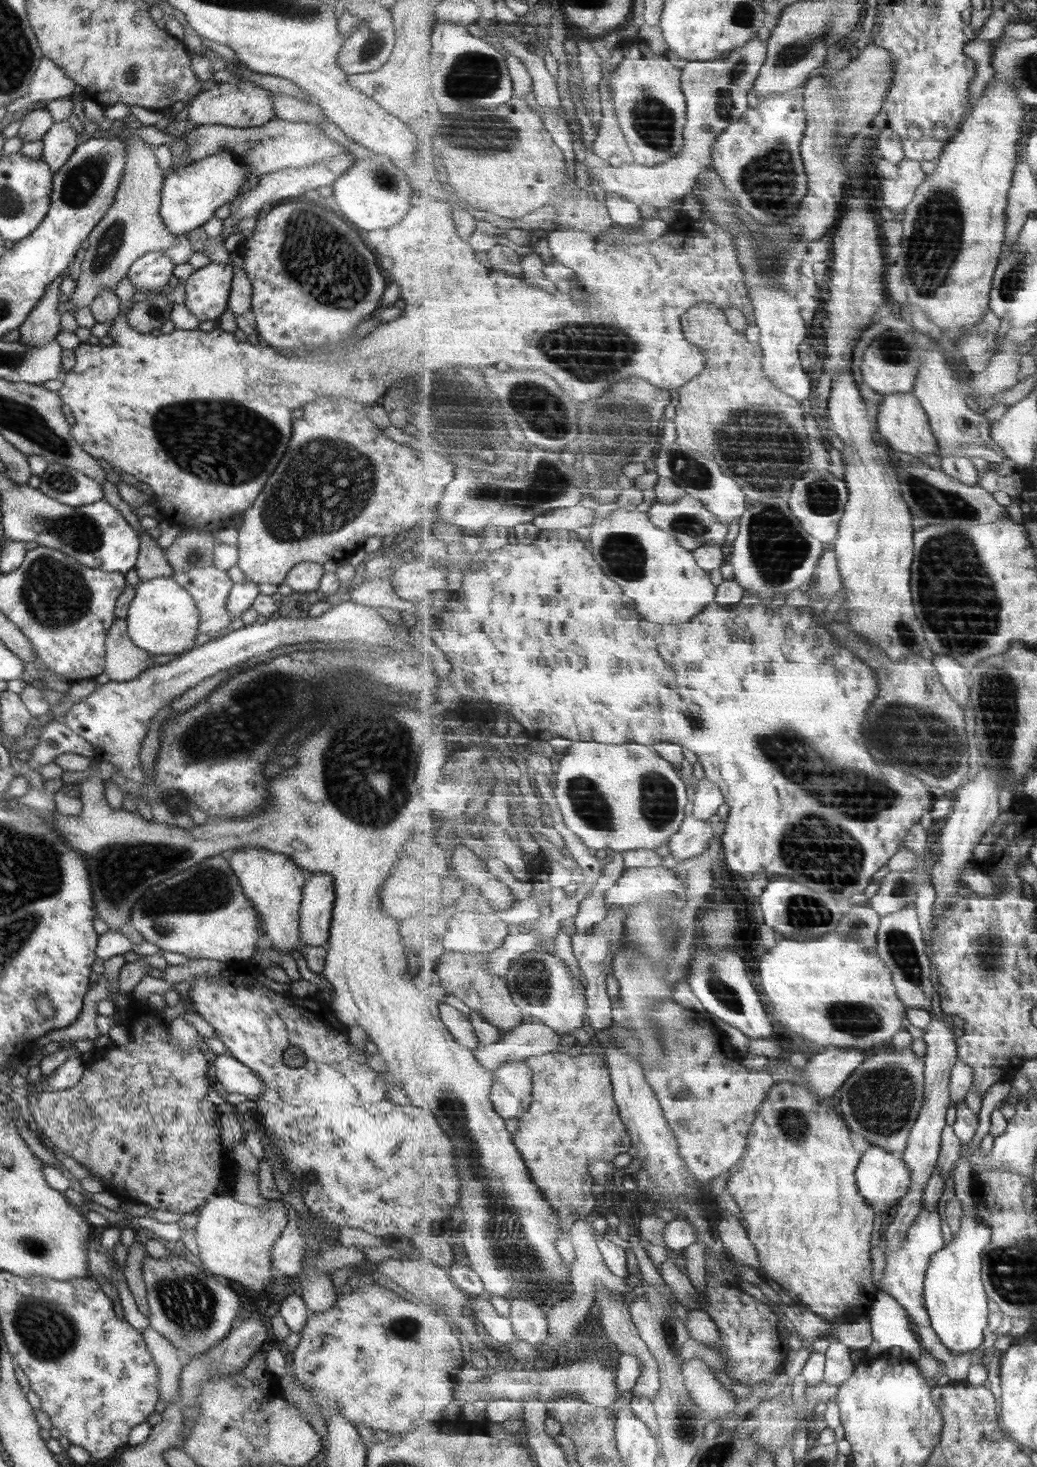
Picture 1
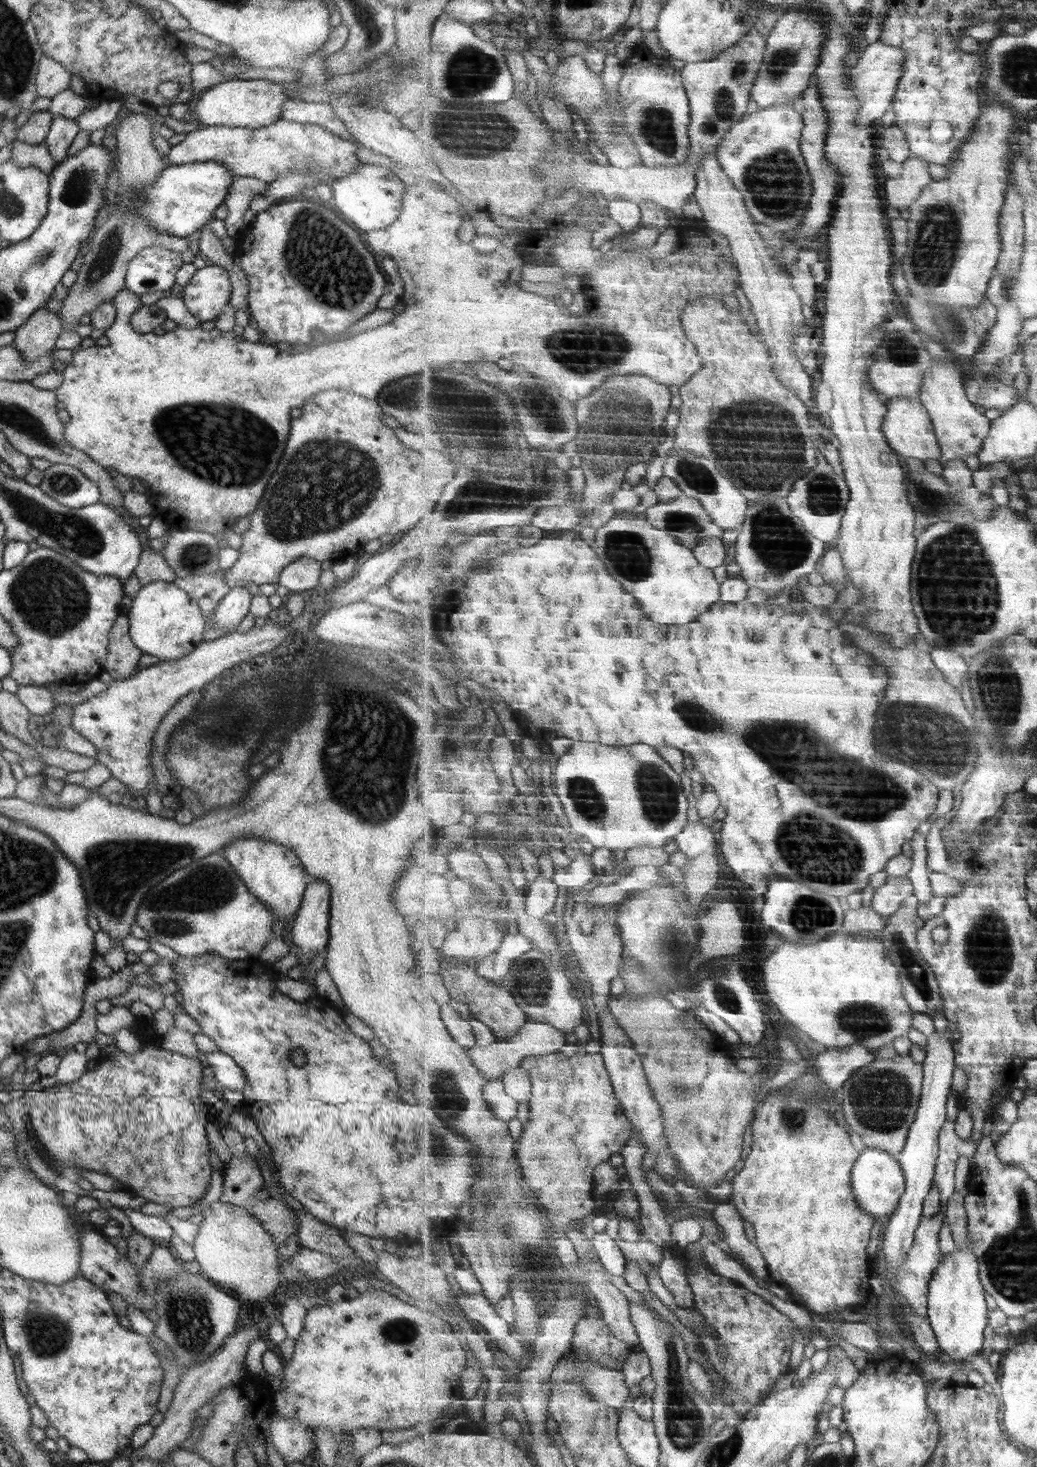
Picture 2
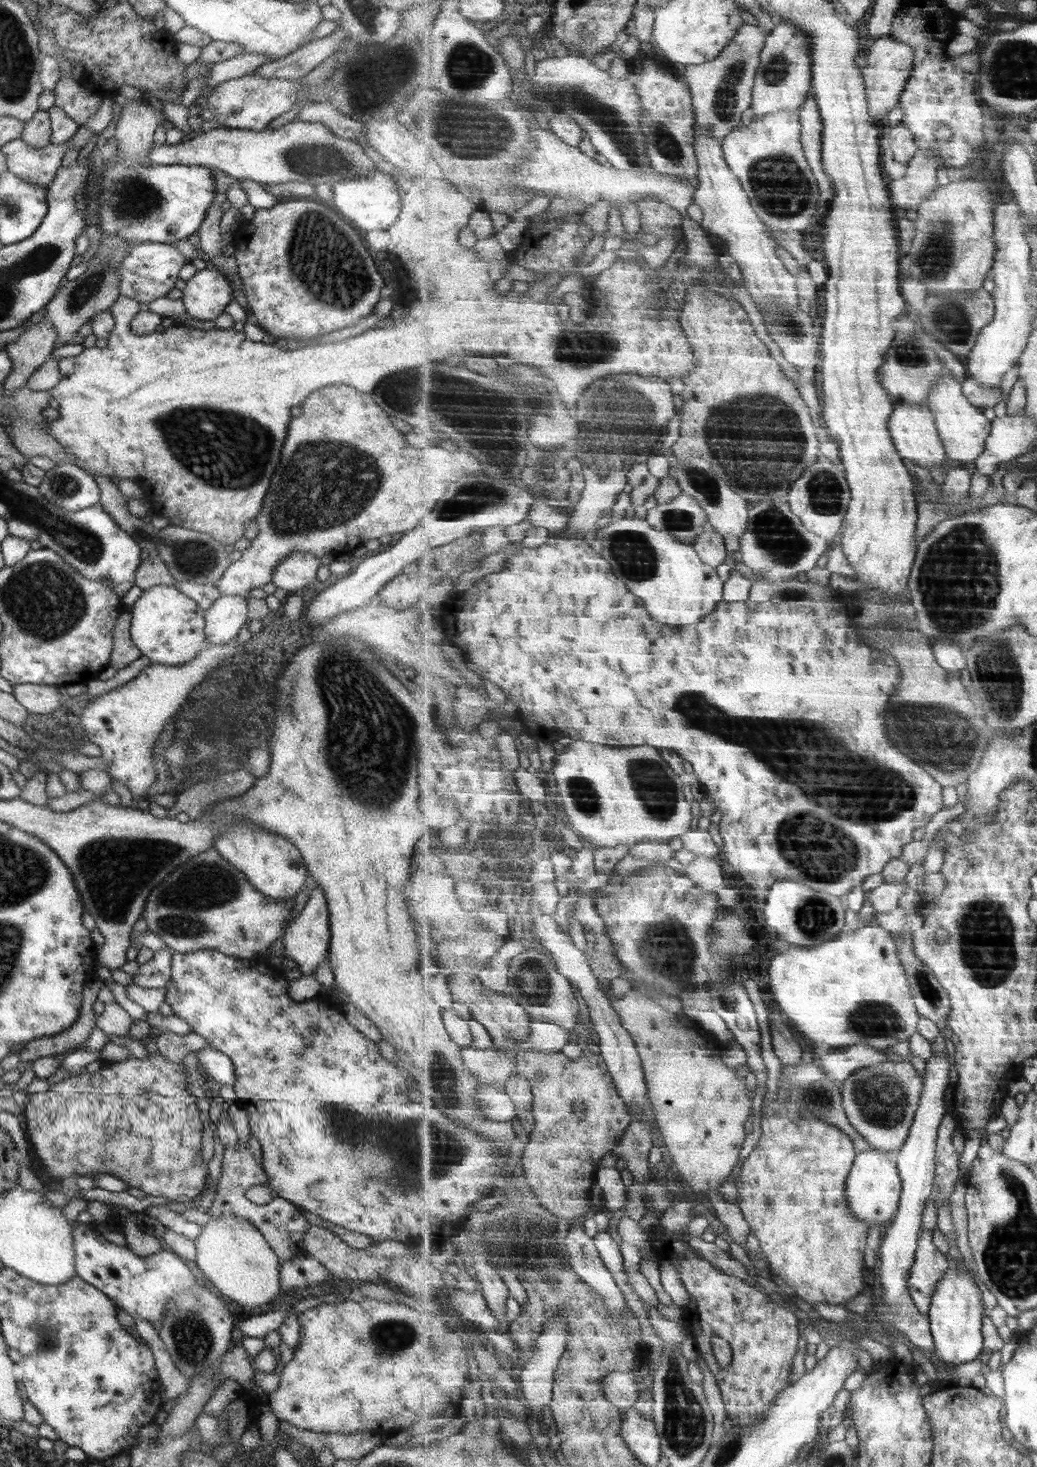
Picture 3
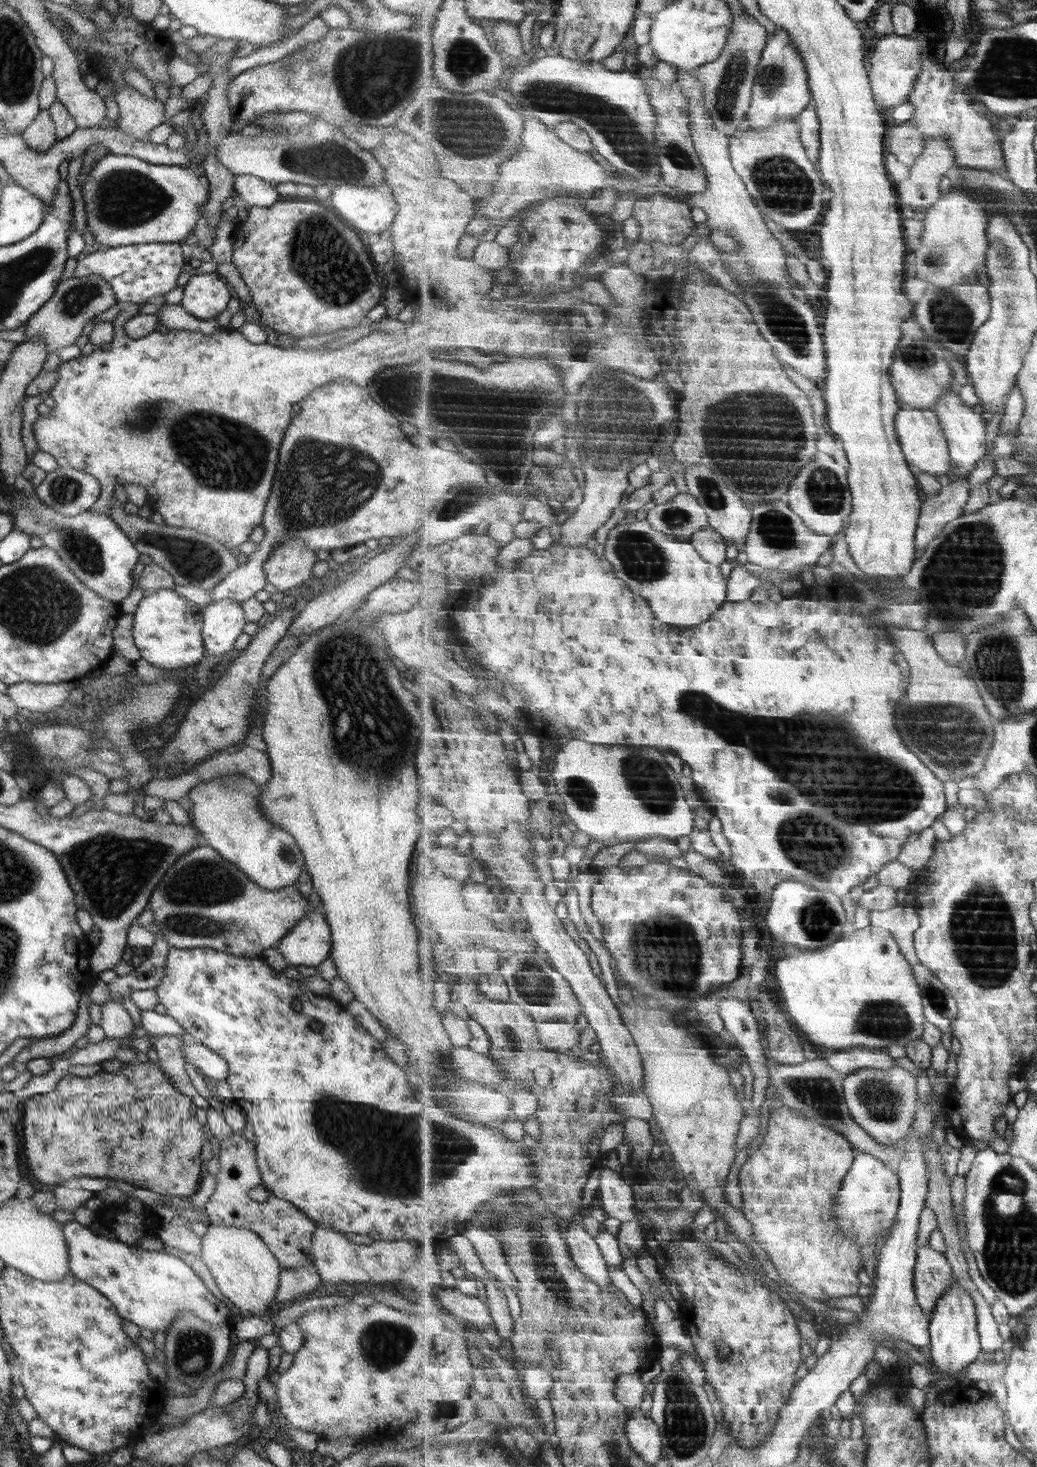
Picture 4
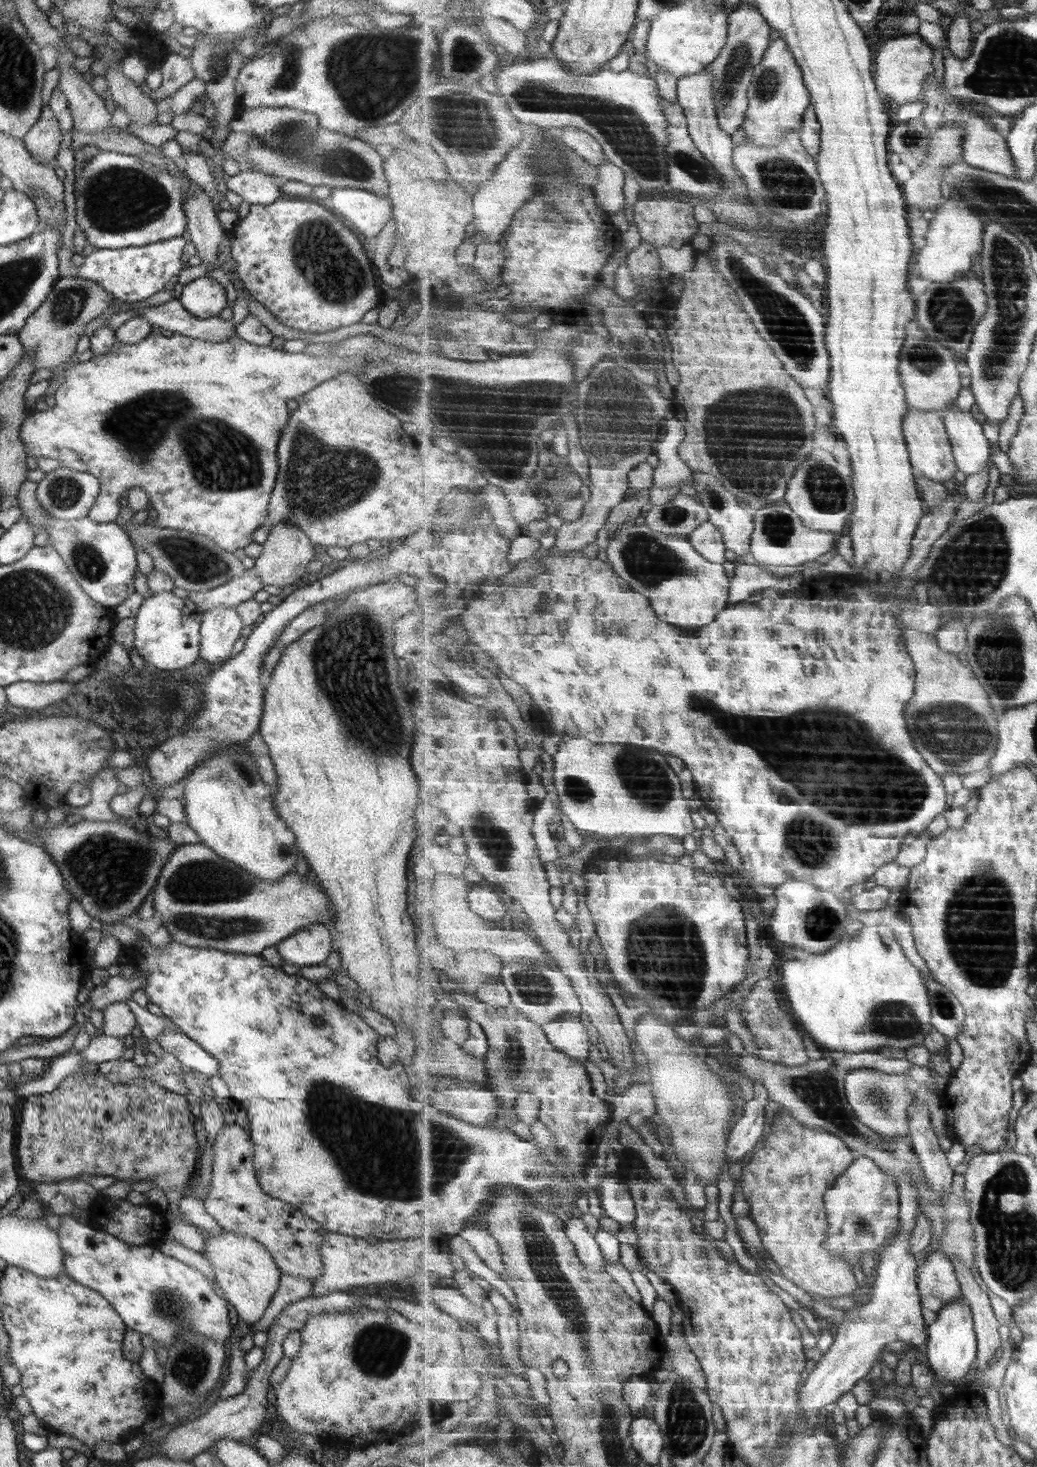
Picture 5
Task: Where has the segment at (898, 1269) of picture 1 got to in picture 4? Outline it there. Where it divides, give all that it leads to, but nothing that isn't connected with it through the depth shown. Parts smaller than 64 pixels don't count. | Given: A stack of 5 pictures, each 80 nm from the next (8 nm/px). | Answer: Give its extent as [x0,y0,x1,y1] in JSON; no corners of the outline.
[915,1243,953,1315]

